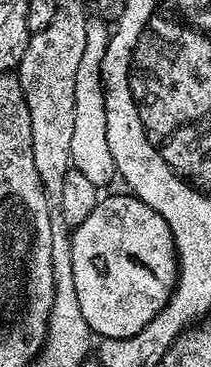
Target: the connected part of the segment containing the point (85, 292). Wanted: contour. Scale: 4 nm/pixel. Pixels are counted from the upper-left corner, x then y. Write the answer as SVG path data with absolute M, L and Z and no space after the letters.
M134 193L122 194L111 195L108 199L107 196L100 198L99 204L93 209L93 213L89 213L89 217L85 217L85 221L81 221L81 225L74 228L71 235L73 285L77 289L77 305L81 305L81 313L84 315L91 332L96 336L103 335L104 340L128 339L137 333L141 333L141 329L145 325L149 325L149 321L153 321L153 317L157 317L157 313L161 313L163 306L171 299L171 293L175 289L175 277L179 273L179 260L175 253L173 233L169 229L169 225L165 225L165 217L161 217L161 213L157 213L157 209L145 205L145 201L141 201L138 195Z

